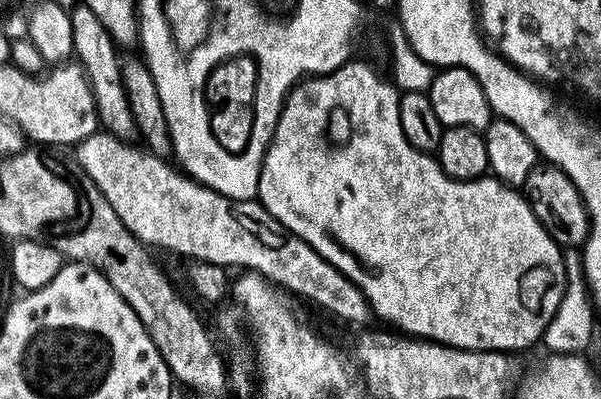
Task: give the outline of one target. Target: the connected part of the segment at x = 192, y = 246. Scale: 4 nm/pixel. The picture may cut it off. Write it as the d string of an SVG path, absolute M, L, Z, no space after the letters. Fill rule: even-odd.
M98 133L87 137L82 143L76 144L75 151L77 151L77 155L75 154L75 159L76 162L81 164L82 169L87 173L87 177L91 177L91 181L95 181L95 185L103 193L103 197L107 197L107 201L111 201L111 209L115 209L115 213L119 213L123 225L127 225L127 229L135 238L141 240L142 243L148 245L150 248L158 249L157 247L162 247L165 251L174 251L177 255L186 255L189 261L217 263L220 267L226 269L241 267L237 269L255 271L264 279L269 280L270 283L277 284L278 287L284 289L286 292L292 293L297 297L302 295L303 298L310 299L315 306L322 307L325 311L330 311L335 318L342 319L345 323L365 323L361 325L369 325L372 324L369 322L374 322L375 316L371 305L367 301L367 297L359 289L359 285L355 285L355 281L351 281L343 273L339 273L339 269L335 269L335 265L331 265L326 259L319 257L319 253L315 253L315 249L311 249L311 245L307 245L307 241L303 241L297 235L292 235L260 202L251 199L232 199L226 195L221 195L217 191L212 191L204 183L199 183L196 179L190 177L184 170L178 169L176 166L173 168L171 165L172 162L161 159L157 155L152 155L144 146L136 145L137 147L132 147L133 145L132 142L117 139L113 134Z

